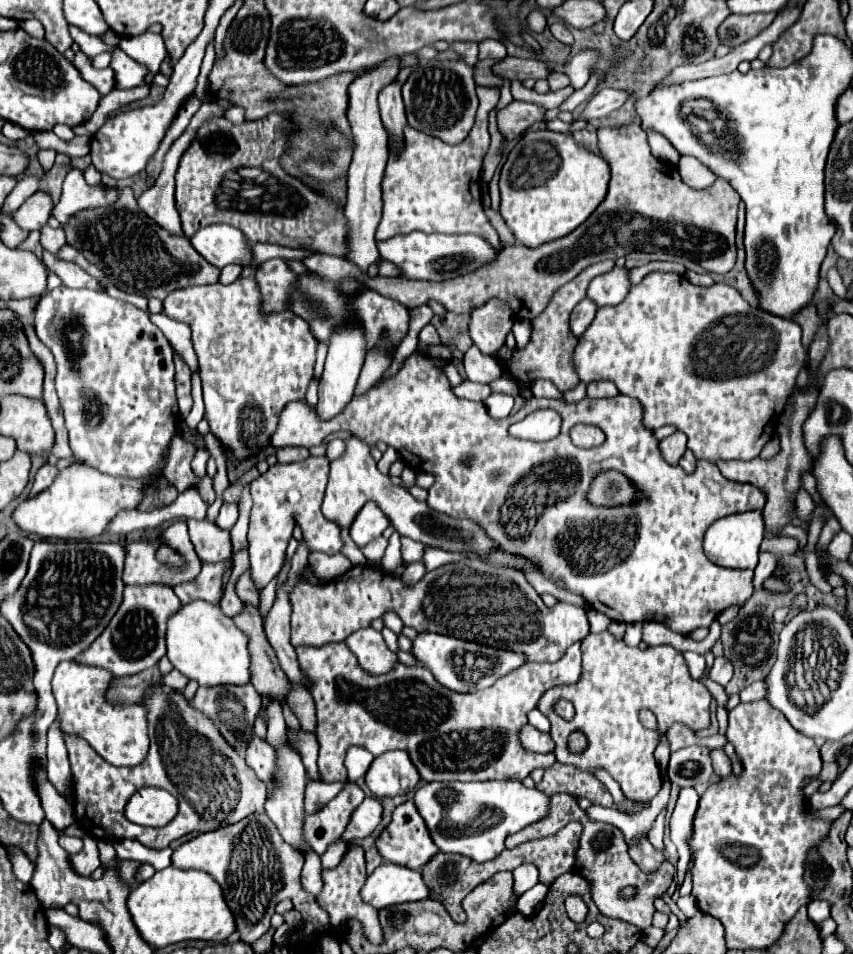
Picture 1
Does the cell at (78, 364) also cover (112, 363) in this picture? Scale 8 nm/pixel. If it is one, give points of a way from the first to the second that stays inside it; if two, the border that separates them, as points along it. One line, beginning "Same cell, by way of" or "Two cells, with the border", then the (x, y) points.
Same cell, by way of (95, 359)

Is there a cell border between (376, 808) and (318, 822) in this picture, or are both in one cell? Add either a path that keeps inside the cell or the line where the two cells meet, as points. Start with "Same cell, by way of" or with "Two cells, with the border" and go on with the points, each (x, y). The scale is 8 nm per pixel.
Two cells, with the border (342, 838), (352, 813), (367, 797)

